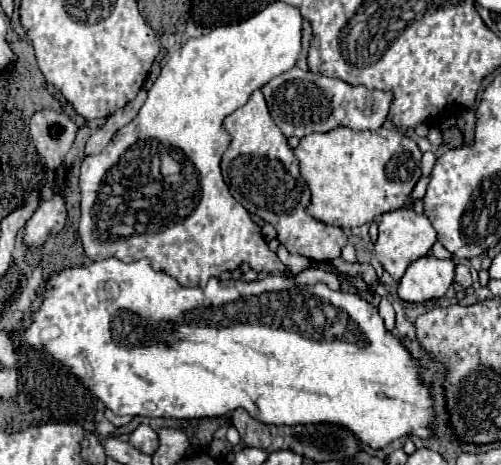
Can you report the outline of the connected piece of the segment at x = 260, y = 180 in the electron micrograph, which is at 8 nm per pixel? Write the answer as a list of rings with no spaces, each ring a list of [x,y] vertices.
[[[260,89],[252,93],[244,107],[226,117],[224,129],[230,133],[232,143],[222,157],[222,175],[230,187],[232,197],[252,211],[252,215],[258,215],[270,223],[278,233],[278,241],[290,253],[324,263],[338,259],[348,237],[340,227],[326,225],[306,211],[310,205],[310,189],[300,175],[300,165],[288,145],[288,139],[282,135],[276,123],[272,123],[266,99]]]

